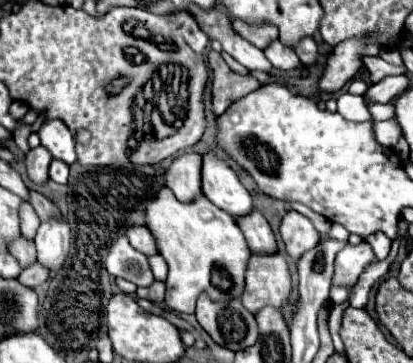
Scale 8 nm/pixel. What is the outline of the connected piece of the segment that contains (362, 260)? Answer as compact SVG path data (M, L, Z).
M362 241L360 245L346 245L336 255L332 285L336 287L354 285L368 265L370 265L370 247L366 241Z

